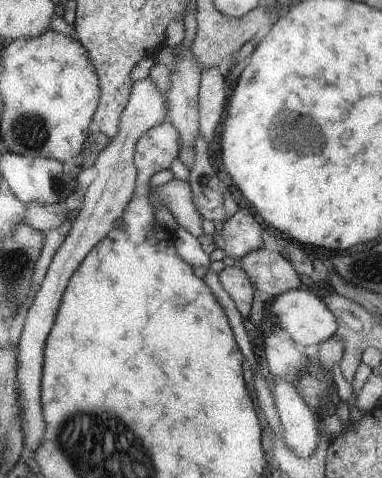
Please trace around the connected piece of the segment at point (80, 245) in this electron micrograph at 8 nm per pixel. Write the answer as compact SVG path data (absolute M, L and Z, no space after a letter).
M151 78L138 80L132 86L132 96L120 116L120 130L118 130L116 138L100 153L96 161L99 175L89 186L87 194L83 198L79 218L73 223L72 230L53 258L47 277L29 310L20 343L20 388L22 388L22 408L26 414L24 430L26 430L25 449L27 453L37 454L44 444L46 420L42 404L42 382L46 363L46 346L54 324L56 324L58 310L62 306L66 290L84 260L116 228L114 222L122 218L128 202L132 200L137 179L134 152L138 138L146 130L162 124L167 115L166 94L156 89L155 82Z

